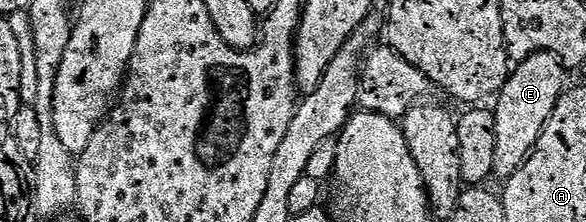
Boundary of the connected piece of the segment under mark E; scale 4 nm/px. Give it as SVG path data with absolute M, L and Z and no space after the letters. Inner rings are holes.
M533 53L513 66L501 93L497 94L498 106L492 109L496 123L495 178L510 178L529 157L564 92L562 73L564 66L553 53Z

